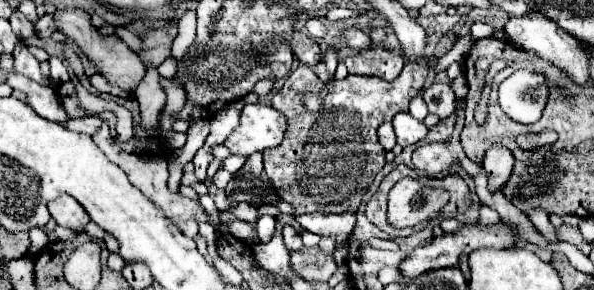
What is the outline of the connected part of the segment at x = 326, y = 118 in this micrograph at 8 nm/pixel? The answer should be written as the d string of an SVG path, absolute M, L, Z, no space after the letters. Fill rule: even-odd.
M421 58L417 62L405 62L403 72L393 82L387 82L377 76L347 76L345 80L335 80L331 84L325 84L309 66L301 64L291 70L289 88L285 92L279 90L271 96L273 108L287 116L289 128L285 132L283 142L277 148L263 150L263 160L265 160L265 172L269 180L273 182L279 198L289 202L295 208L293 216L299 216L305 212L317 212L317 210L341 214L341 212L359 208L361 196L367 192L377 172L385 166L385 148L377 140L377 128L383 122L391 120L395 114L405 112L409 108L411 98L423 88L427 74L429 74L429 58ZM325 88L329 88L329 92L323 98L321 110L317 112L305 110L301 94L303 92L319 94Z

